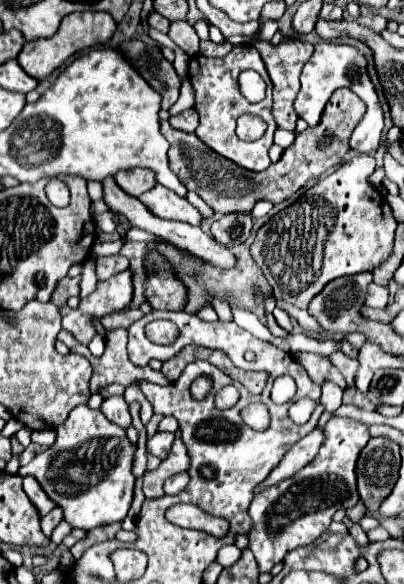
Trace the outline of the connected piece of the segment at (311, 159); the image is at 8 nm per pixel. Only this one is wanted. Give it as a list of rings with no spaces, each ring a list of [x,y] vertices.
[[[341,88],[337,90],[331,100],[325,106],[323,118],[319,126],[307,128],[305,132],[297,134],[295,142],[283,152],[281,160],[273,166],[269,166],[263,172],[249,172],[239,168],[235,162],[215,154],[211,148],[207,148],[195,134],[187,134],[181,130],[171,128],[169,122],[161,122],[161,134],[169,142],[169,168],[181,184],[187,186],[187,190],[199,194],[205,204],[209,204],[217,216],[231,214],[231,212],[251,212],[257,200],[271,200],[273,204],[279,204],[281,200],[289,198],[293,192],[297,192],[301,186],[305,186],[309,180],[319,178],[321,174],[335,168],[343,156],[349,152],[349,136],[359,124],[359,118],[363,118],[365,104],[359,96],[355,96],[351,90]]]

